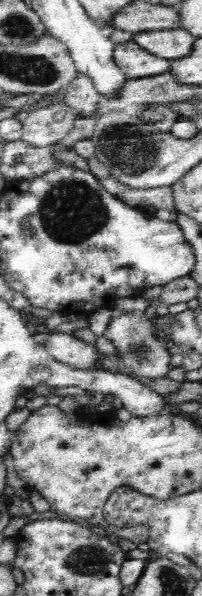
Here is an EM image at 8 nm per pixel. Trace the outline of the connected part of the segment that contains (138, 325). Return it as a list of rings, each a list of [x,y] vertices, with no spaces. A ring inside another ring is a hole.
[[[144,312],[114,313],[108,325],[112,341],[118,349],[118,358],[126,364],[148,377],[166,376],[170,368],[170,352],[164,338],[154,337],[154,323]]]

